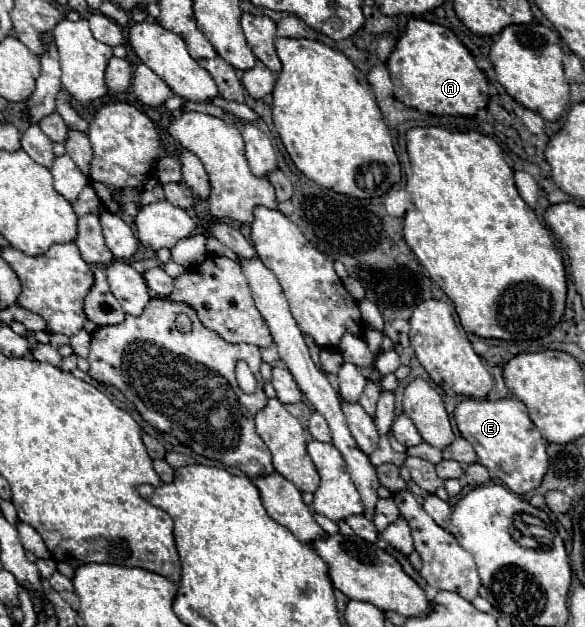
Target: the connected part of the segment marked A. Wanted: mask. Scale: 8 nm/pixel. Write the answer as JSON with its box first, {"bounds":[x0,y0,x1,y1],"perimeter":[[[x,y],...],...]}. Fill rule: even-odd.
{"bounds":[388,19,488,115],"perimeter":[[[408,19],[406,31],[388,59],[394,97],[406,107],[434,115],[476,115],[488,103],[488,79],[456,35],[424,19]]]}

